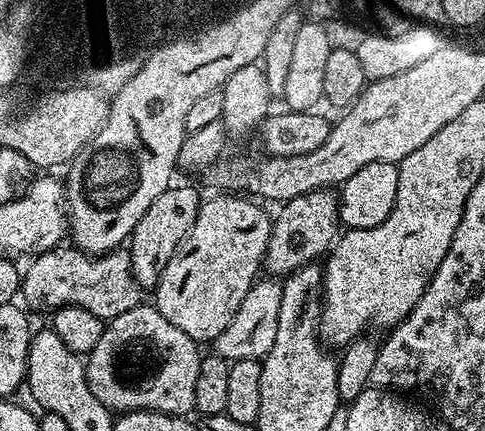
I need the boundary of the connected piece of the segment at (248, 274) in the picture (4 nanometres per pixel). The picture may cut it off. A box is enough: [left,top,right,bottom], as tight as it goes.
[155,194,273,342]

